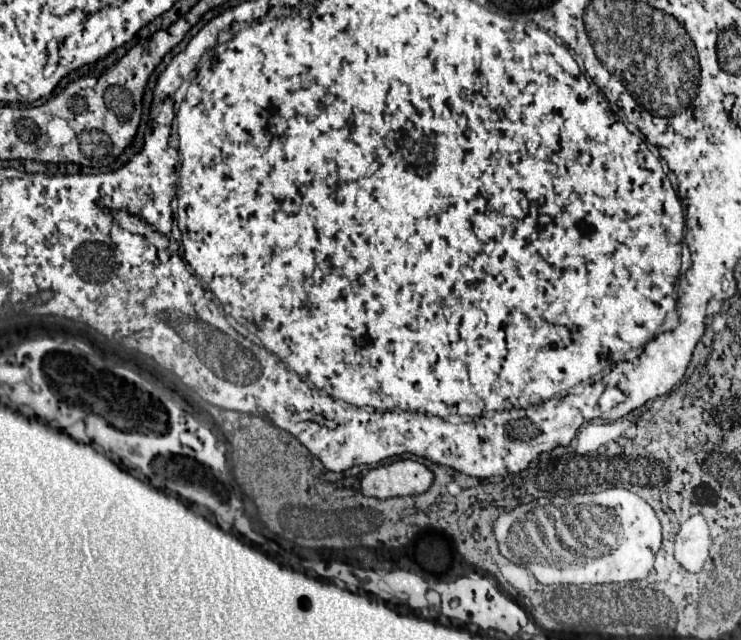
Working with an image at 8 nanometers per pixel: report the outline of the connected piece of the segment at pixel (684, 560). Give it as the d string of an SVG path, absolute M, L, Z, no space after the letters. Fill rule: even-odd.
M701 514L691 516L681 524L675 538L675 558L687 572L699 572L709 556L711 536Z

